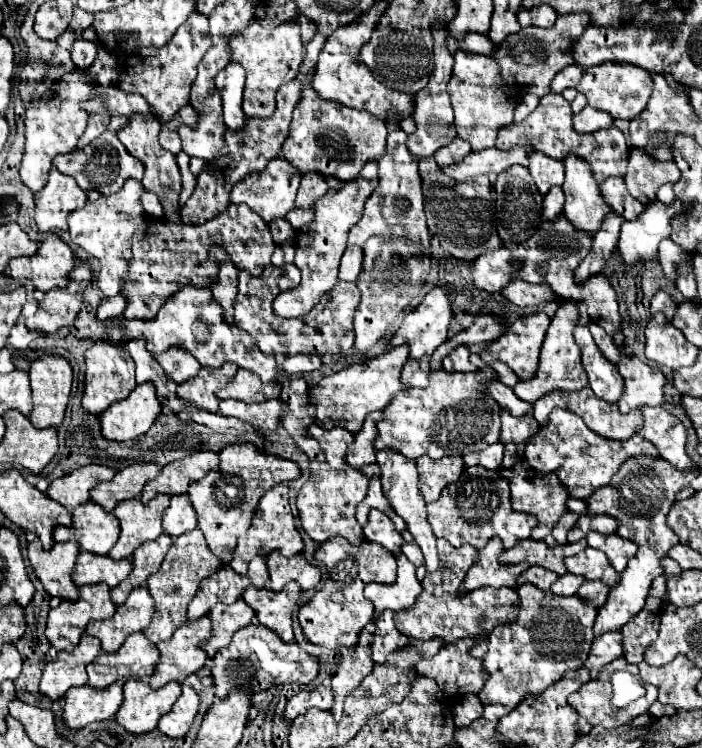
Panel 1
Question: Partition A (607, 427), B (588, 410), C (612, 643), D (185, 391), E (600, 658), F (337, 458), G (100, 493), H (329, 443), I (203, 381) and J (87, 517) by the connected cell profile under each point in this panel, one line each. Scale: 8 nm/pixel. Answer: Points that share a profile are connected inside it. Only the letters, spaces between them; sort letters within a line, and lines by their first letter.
A B
C E
D I
F H
G
J

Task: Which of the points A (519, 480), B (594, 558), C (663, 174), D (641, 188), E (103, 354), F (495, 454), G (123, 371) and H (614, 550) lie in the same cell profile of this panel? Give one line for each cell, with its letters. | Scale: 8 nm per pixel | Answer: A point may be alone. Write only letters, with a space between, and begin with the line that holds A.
A
B
C D
E G
F
H

